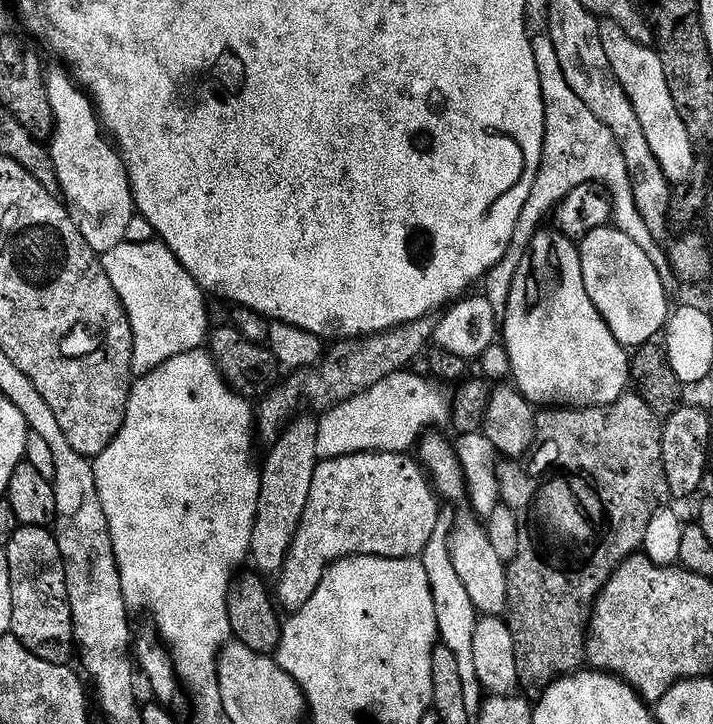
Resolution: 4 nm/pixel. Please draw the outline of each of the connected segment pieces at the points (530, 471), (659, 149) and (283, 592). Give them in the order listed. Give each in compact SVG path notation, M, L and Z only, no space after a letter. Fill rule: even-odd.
M625 394L610 405L588 408L549 407L536 417L536 442L528 449L528 455L509 459L498 468L500 477L500 498L508 504L517 519L518 552L507 565L508 569L508 611L506 623L514 638L514 654L518 662L519 687L525 693L539 694L550 687L561 676L571 676L585 667L584 647L588 637L588 623L592 617L592 607L600 596L606 582L618 570L622 561L637 555L643 549L646 538L646 526L650 526L650 518L669 499L666 470L662 466L662 420L661 417L646 406L646 402L638 395Z
M615 22L601 23L600 33L602 47L610 58L610 66L614 66L614 74L618 82L622 82L634 106L634 114L638 114L642 134L646 134L646 142L650 142L650 150L658 166L666 170L666 175L673 185L682 182L694 166L696 154L690 134L686 134L686 122L682 122L682 114L678 114L674 98L670 98L670 86L666 86L662 58L658 58L655 47L640 44L630 38L630 34L626 34L626 30Z
M359 452L353 456L321 460L314 470L314 482L310 482L310 502L306 502L306 514L302 514L302 522L294 534L284 569L275 581L276 588L274 584L274 592L278 600L280 595L281 605L284 603L288 610L306 606L306 602L314 598L314 590L318 590L324 571L344 556L390 554L393 560L403 560L421 555L420 551L431 542L440 524L441 501L427 472L410 457L403 452Z

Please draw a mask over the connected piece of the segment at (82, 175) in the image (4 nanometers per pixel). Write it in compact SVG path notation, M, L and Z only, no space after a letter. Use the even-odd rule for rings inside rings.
M56 66L60 68L49 67L46 72L46 79L48 82L48 93L50 94L50 110L54 114L55 126L52 128L52 135L50 137L50 151L52 154L52 161L54 162L54 170L58 174L58 182L60 183L60 190L63 199L66 201L67 207L75 213L76 224L80 227L82 238L86 238L88 245L93 248L97 254L103 254L114 250L114 246L125 243L126 230L129 229L130 220L134 215L134 205L132 202L132 183L128 177L128 168L124 164L124 159L120 157L120 149L116 147L115 143L110 139L107 132L104 131L103 124L100 123L100 114L96 111L95 103L91 96L76 83L71 71L64 66Z

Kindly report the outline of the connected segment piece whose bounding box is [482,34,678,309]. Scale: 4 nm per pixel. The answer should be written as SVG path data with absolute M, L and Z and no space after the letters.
M547 34L537 35L532 42L534 50L534 62L538 62L538 82L542 86L542 98L544 99L544 113L546 114L546 126L544 127L544 153L540 169L536 175L534 186L530 190L530 198L526 198L526 206L519 209L520 217L516 220L512 232L508 236L506 254L498 266L489 268L482 281L482 295L488 299L492 307L499 309L502 304L502 294L507 294L512 289L512 283L516 277L518 266L535 238L538 229L545 223L544 215L551 213L570 190L574 190L583 184L603 184L608 195L612 197L612 224L622 230L646 254L656 261L656 269L666 286L677 283L678 277L672 271L672 261L667 251L660 252L661 241L646 226L646 218L638 210L638 202L634 202L634 190L630 186L630 174L626 174L626 160L622 158L622 150L606 130L598 118L570 90L570 82L566 82L566 74L562 74L562 62L558 62L558 54L554 50L554 42Z

